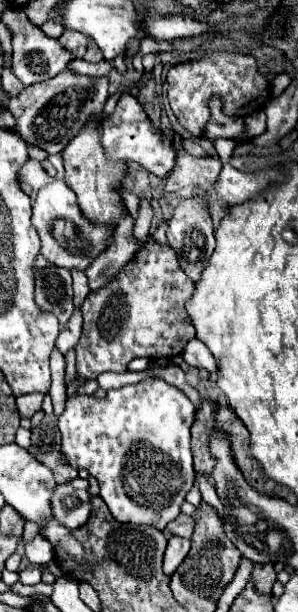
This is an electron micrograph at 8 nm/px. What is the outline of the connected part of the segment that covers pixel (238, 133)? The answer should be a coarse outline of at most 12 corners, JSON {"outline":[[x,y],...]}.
{"outline":[[214,95],[209,104],[213,115],[204,127],[208,139],[244,137],[244,121],[226,117]]}

